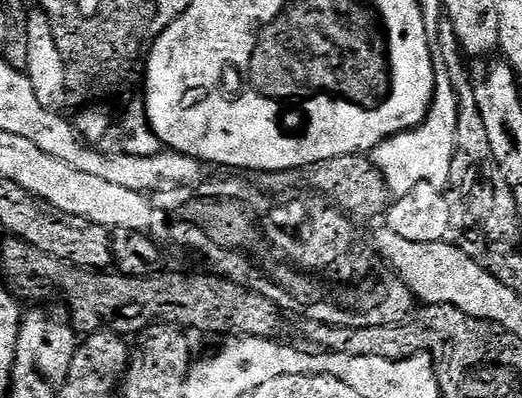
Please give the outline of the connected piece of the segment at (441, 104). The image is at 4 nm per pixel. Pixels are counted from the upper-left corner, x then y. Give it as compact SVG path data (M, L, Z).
M440 63L434 65L436 88L433 105L429 107L424 122L413 130L405 130L394 138L386 138L371 151L373 166L385 178L394 197L401 197L421 183L443 190L450 175L451 156L454 154L455 121L458 119L457 101L451 76Z

